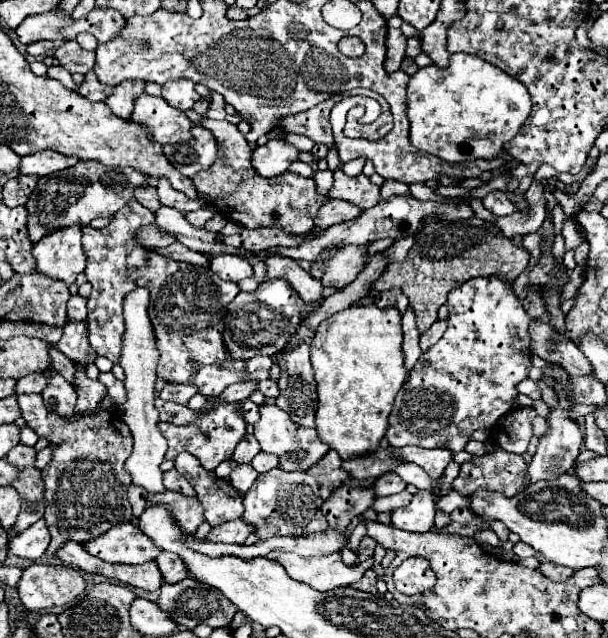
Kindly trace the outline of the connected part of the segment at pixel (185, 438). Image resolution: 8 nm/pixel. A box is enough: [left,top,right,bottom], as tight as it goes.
[159,399,245,471]

